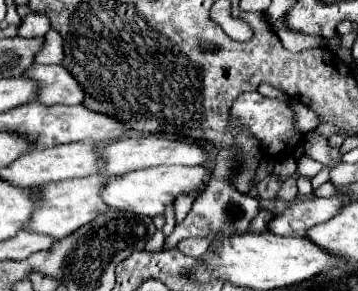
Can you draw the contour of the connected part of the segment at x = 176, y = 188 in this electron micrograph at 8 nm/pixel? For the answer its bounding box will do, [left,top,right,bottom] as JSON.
[102,167,208,217]

